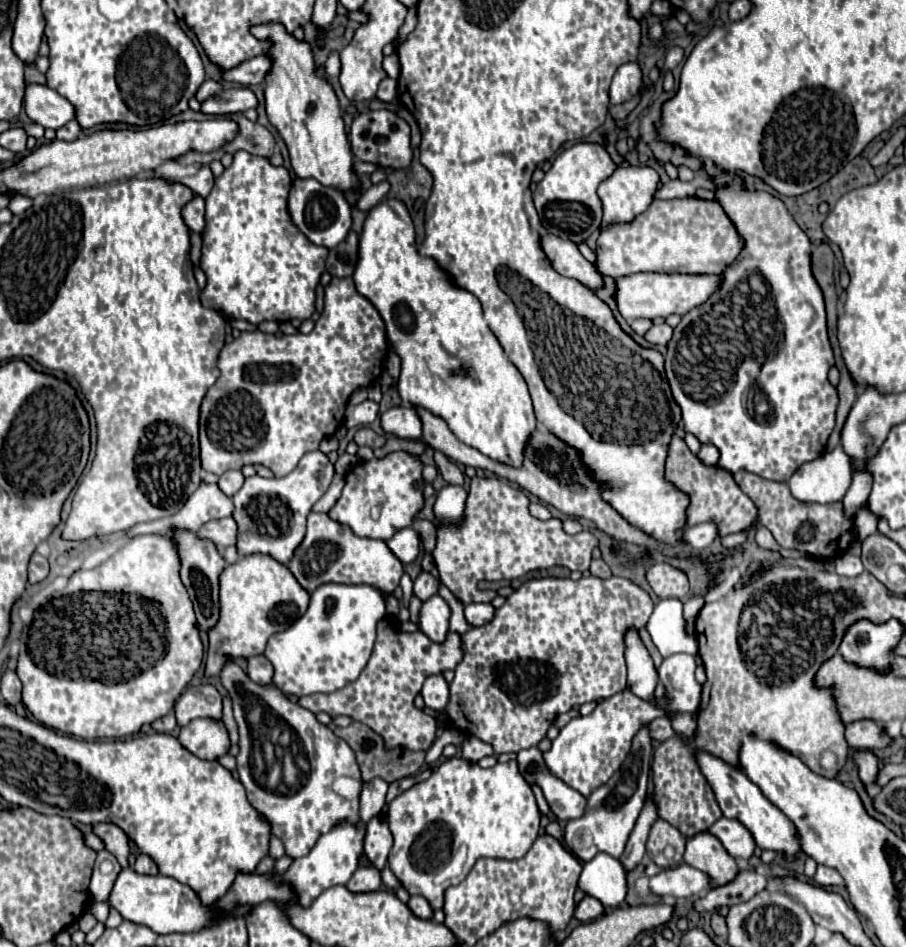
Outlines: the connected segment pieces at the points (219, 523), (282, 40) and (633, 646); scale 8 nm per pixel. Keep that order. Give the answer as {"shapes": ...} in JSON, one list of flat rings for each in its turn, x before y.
{"shapes":[[[223,517,223,519,213,519,209,523,205,523,199,531,199,537,205,537,205,539,211,539,219,551,223,551,225,547,233,545,235,543,235,521,231,517]],[[263,23,249,27,253,37,269,43,271,69,265,75,265,109,271,125,285,141,291,157,291,167,301,179,317,179,325,187,337,191,361,191,361,181,353,169,353,153,349,147,343,111,339,99,317,69,313,49,307,41,295,39,281,23]],[[629,627,625,633,625,661,629,691,635,693,639,699,655,705,653,693,659,683,659,673,635,627]]]}

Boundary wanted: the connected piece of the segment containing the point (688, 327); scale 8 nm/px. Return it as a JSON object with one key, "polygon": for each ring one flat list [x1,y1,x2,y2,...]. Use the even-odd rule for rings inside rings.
{"polygon":[[705,161,703,163,703,171,709,175,709,179,715,185,715,199,717,203,723,207,723,211,727,213,727,217,733,221,737,233,743,239,743,249,737,255,737,259,721,273,721,283,719,289,699,307,691,309,689,313,685,313,679,321,679,325,673,329,673,337,667,345,667,355,665,355,665,373,667,373,667,381,671,385,671,393,675,403,681,407,683,413,683,427,687,433,693,433,701,443,705,445,715,445,721,453,719,457,719,467,735,473,739,469,745,469,749,473,755,473,759,477,771,479,771,481,787,481,793,471,797,467,801,467,803,463,817,459,827,445,827,437,833,431,835,425,835,409,837,409,837,391,831,387,831,383,827,381,827,373,833,367,833,351,829,345,829,337,827,337,827,321,825,321,825,303,823,303,823,293,819,289,819,285,815,283,813,275,811,275,811,241,809,237,801,231,801,227,793,221,789,209,785,207,785,203,767,193,767,191,749,191,743,185,743,179,739,175,727,173,723,169,719,169,717,165]]}

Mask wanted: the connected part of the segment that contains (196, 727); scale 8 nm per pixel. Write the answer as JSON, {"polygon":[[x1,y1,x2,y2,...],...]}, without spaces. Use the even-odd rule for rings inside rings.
{"polygon":[[193,719,181,727,179,743,205,761,217,761,227,755,231,747,227,727,219,719]]}

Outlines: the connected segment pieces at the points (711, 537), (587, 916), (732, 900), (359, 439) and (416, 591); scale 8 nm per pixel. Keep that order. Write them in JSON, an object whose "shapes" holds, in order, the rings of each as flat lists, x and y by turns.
{"shapes":[[[715,523,695,525,691,529,685,529,683,535,681,535,681,543,687,545,689,549,695,549,695,551,711,547,715,539,717,539,717,527,715,527]],[[585,897,577,909,575,909,575,917,581,921,581,923,587,923,587,921,593,921,593,919,599,919,605,915,605,907,603,903,599,903,595,897]],[[741,871,731,883,711,887,703,897,697,897,693,901,695,911,699,913,709,913,717,911,719,907,725,905,737,905,743,901,749,901,755,893,763,891,767,887,767,877,757,873,757,871]],[[363,427,355,433,355,443,357,445,369,445,369,447,381,447,385,443,385,437,383,435,377,435,373,429,369,427]],[[421,573,413,583,413,595,419,597,421,601,427,601,435,593,437,593,437,579,429,573]]]}

